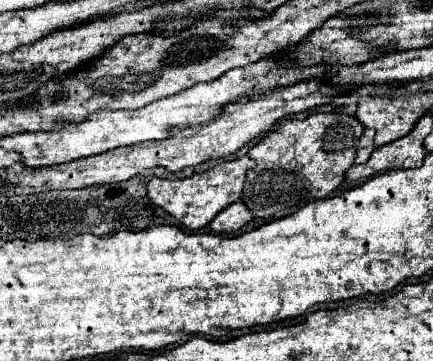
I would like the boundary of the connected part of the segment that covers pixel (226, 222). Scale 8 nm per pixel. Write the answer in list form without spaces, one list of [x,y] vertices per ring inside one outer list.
[[[241,201],[229,205],[227,209],[223,209],[215,221],[211,221],[211,229],[215,233],[233,233],[233,231],[239,231],[245,223],[249,223],[253,219],[253,213],[251,209],[247,209],[247,205],[243,205]]]

